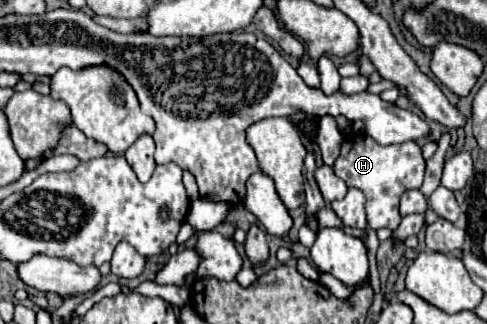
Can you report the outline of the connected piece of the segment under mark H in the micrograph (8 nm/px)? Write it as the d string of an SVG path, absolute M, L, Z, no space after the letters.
M354 134L342 142L342 150L338 160L334 162L334 172L340 176L348 188L360 188L366 196L366 216L368 226L378 228L390 228L396 230L400 224L398 214L398 200L406 190L420 188L424 180L426 160L422 158L420 146L416 142L404 142L404 144L392 144L382 146L374 142L368 134Z

